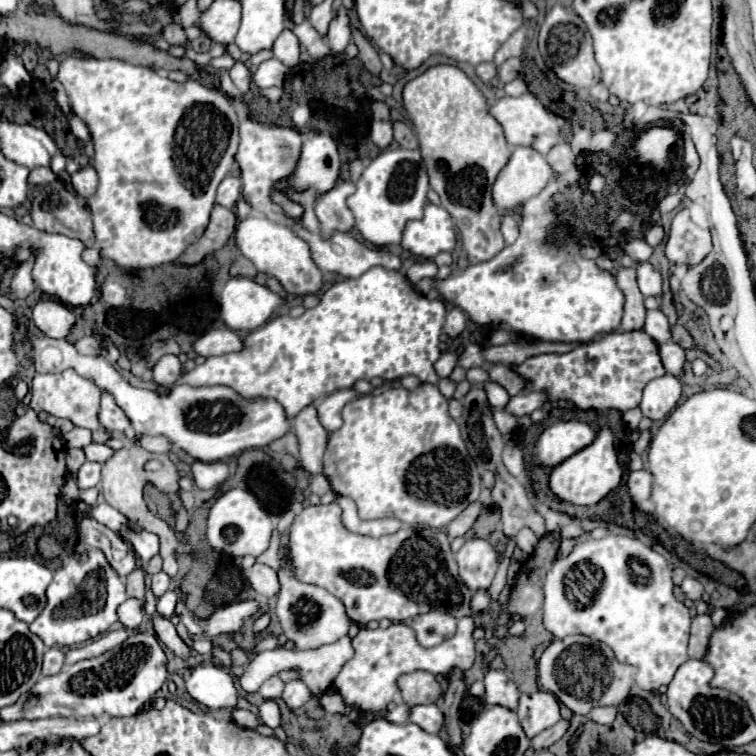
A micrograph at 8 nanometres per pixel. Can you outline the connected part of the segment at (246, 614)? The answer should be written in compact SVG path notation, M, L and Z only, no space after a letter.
M246 599L238 603L230 603L226 607L216 609L208 619L198 619L204 625L206 635L216 637L220 633L234 633L238 631L246 619L262 613L260 599Z

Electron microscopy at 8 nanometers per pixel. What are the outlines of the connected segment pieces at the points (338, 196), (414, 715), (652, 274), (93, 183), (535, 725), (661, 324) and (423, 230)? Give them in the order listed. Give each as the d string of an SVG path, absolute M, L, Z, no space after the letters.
M338 181L338 185L316 199L316 217L320 221L320 233L324 239L336 231L352 231L354 217L346 205L346 199L354 191L352 181Z
M434 703L432 705L416 705L410 709L408 721L416 723L420 729L424 729L428 733L438 733L444 725L444 715Z
M650 263L636 265L638 271L638 287L644 297L662 297L662 275L658 269L654 269Z
M86 165L82 169L78 169L72 179L70 179L74 191L80 195L80 197L90 197L96 193L96 187L98 187L98 173L92 165Z
M536 691L532 695L520 697L516 713L520 717L520 725L524 727L526 735L532 739L560 721L560 703L552 693Z
M648 311L648 313L646 313L644 331L646 331L658 345L664 345L664 343L672 341L670 323L668 323L668 319L666 319L666 315L664 315L662 311Z
M426 203L424 217L410 221L402 235L402 247L422 257L436 257L442 251L452 251L456 245L454 221L442 205Z

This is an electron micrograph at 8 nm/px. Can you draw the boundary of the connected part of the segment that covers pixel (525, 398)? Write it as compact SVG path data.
M520 393L520 395L510 397L510 401L506 403L504 411L520 419L524 415L530 415L538 407L542 407L544 401L546 401L546 395L544 393Z

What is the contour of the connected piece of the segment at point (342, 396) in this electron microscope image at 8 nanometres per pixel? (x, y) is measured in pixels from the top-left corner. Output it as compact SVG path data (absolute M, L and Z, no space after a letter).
M348 387L344 391L334 391L332 395L318 401L318 417L320 423L326 427L326 431L336 431L342 427L342 407L356 397L358 391Z

